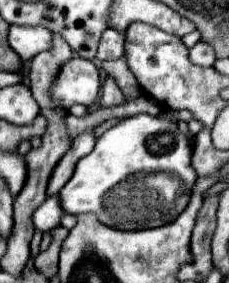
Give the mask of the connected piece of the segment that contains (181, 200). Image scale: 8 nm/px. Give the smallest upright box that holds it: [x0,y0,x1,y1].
[59,114,197,230]

